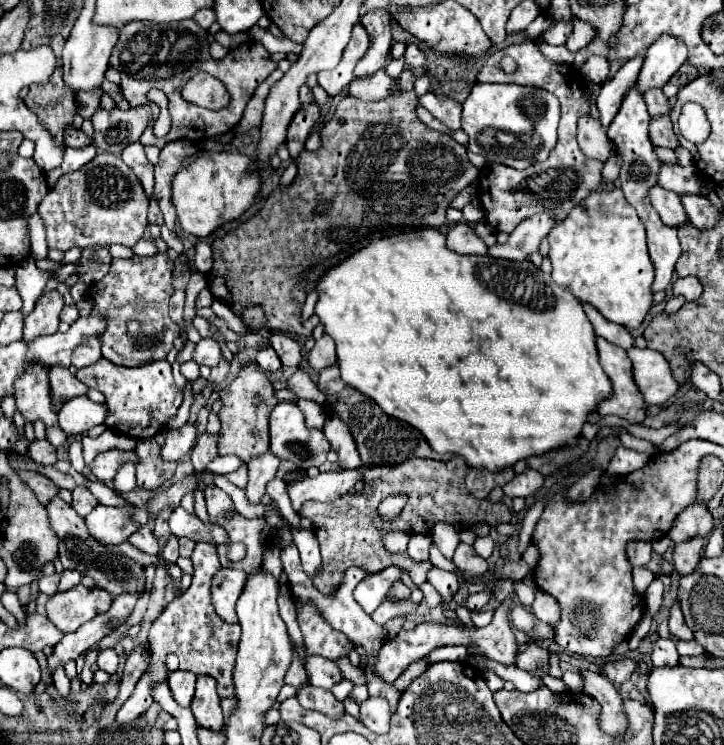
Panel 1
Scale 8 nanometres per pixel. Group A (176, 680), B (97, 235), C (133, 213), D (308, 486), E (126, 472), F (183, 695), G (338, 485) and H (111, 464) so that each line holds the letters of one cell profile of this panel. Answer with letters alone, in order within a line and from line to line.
A F
B C
D G
E
H

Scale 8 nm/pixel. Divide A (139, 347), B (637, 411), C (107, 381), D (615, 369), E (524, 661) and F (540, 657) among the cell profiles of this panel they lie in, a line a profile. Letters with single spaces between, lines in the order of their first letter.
A
B D
C
E F

